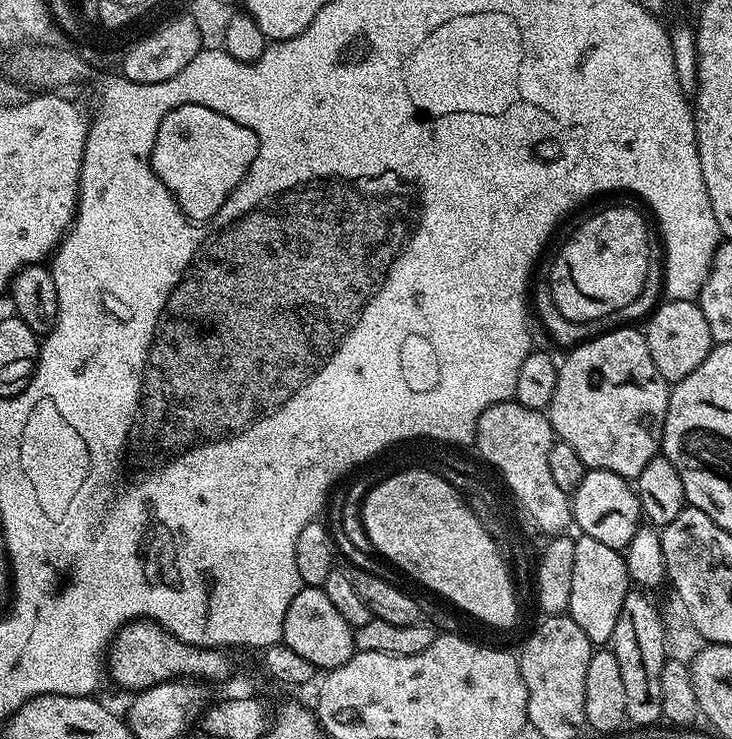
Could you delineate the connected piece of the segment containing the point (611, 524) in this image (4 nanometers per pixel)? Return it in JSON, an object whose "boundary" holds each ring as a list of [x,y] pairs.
{"boundary":[[[601,468],[587,469],[582,478],[582,486],[571,493],[572,518],[575,527],[590,538],[598,538],[611,548],[627,549],[634,534],[642,526],[640,503],[635,487],[625,477]]]}

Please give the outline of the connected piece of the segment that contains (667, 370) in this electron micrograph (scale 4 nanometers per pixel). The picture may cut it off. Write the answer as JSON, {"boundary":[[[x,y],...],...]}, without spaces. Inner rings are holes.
{"boundary":[[[665,299],[657,303],[654,311],[647,317],[647,324],[648,328],[645,327],[643,333],[646,338],[646,346],[650,346],[650,358],[654,358],[654,366],[658,366],[658,374],[662,374],[662,378],[666,378],[669,385],[674,385],[682,378],[686,378],[686,374],[694,374],[694,370],[698,370],[698,366],[706,362],[706,354],[710,354],[714,346],[710,325],[706,322],[706,317],[703,316],[696,300]]]}

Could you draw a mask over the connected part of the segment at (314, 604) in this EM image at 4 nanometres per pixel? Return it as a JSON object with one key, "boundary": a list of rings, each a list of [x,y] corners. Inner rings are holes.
{"boundary":[[[301,587],[300,592],[290,602],[290,610],[284,612],[284,635],[282,642],[302,654],[318,670],[331,670],[342,666],[352,656],[352,633],[354,629],[338,614],[323,587]]]}

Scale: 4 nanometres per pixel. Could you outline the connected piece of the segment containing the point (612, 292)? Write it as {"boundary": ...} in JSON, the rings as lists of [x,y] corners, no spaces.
{"boundary":[[[604,208],[584,220],[576,228],[576,233],[565,242],[552,264],[552,273],[546,276],[546,282],[552,287],[552,297],[562,310],[562,314],[571,320],[586,322],[601,320],[622,306],[630,306],[646,282],[646,270],[650,263],[648,257],[648,228],[644,220],[632,208]]]}

